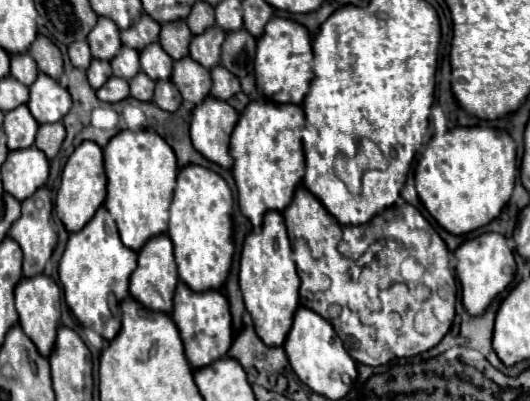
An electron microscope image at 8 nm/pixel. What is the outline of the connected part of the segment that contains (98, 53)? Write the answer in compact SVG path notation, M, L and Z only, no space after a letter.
M100 17L96 27L88 35L88 45L92 49L94 59L110 61L118 53L118 49L122 47L118 25L112 19Z

